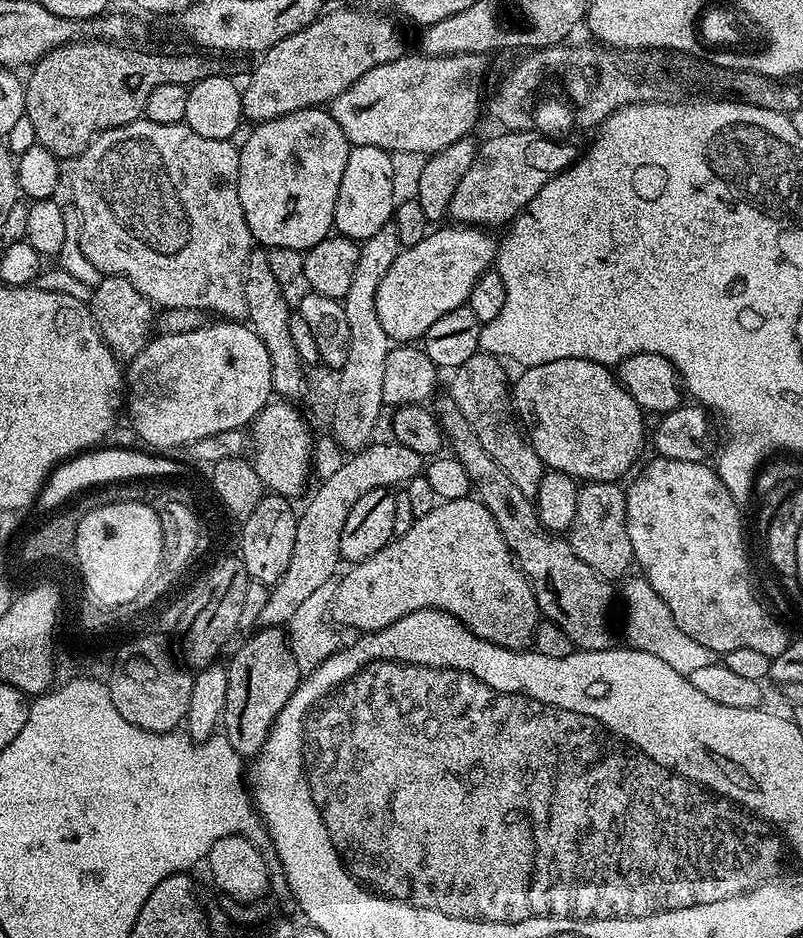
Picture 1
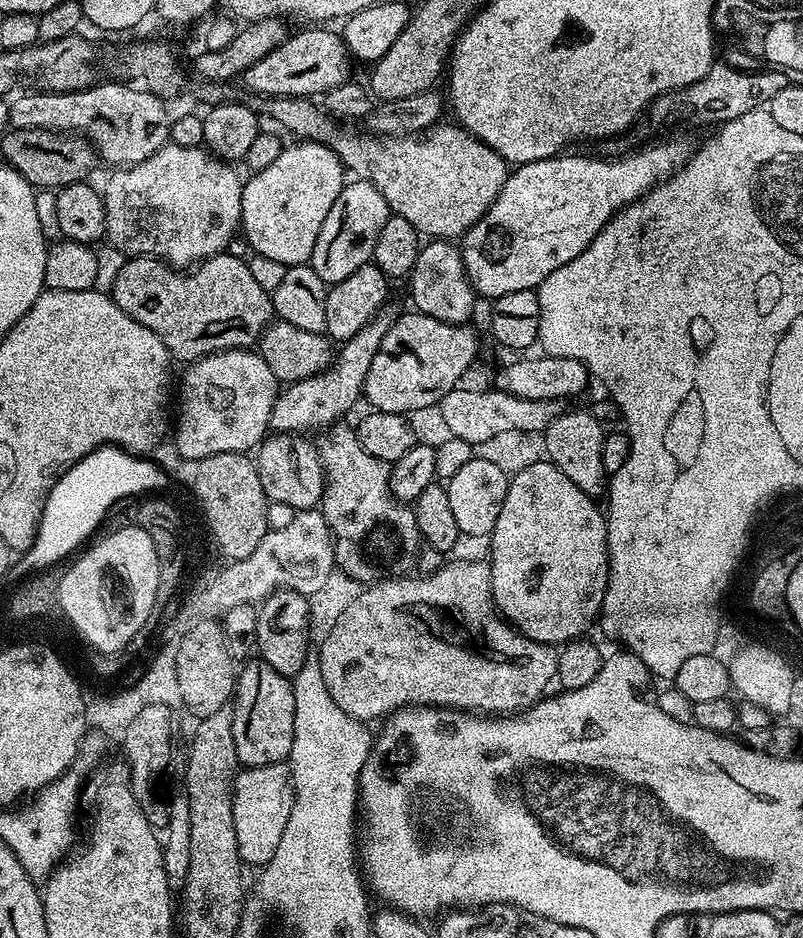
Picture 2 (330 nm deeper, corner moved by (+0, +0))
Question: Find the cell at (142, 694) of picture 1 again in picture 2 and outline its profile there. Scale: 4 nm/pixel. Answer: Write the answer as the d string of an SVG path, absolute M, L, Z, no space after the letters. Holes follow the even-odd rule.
M167 703L152 704L140 710L134 722L122 733L124 739L124 756L128 766L128 778L132 785L132 793L146 814L146 822L157 830L168 827L169 801L164 801L164 788L160 783L164 780L164 771L168 768L168 759L172 756L172 712Z

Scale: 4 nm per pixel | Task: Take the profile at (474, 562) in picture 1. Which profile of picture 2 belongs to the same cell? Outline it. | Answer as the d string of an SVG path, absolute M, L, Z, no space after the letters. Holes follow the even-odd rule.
M483 559L481 561L456 560L453 564L452 561L445 562L436 572L429 572L416 578L420 580L408 579L412 578L381 580L379 584L360 590L360 593L341 610L336 625L329 630L328 637L321 642L318 659L322 666L322 679L326 681L326 690L330 690L330 698L334 698L334 702L338 702L338 706L342 706L342 710L346 710L355 720L361 722L376 719L379 721L381 718L391 716L399 708L409 706L479 710L484 714L515 714L531 708L537 700L549 691L548 683L553 683L556 680L557 649L551 644L539 644L530 638L526 638L523 634L517 632L507 620L498 615L497 609L492 603L490 570Z

